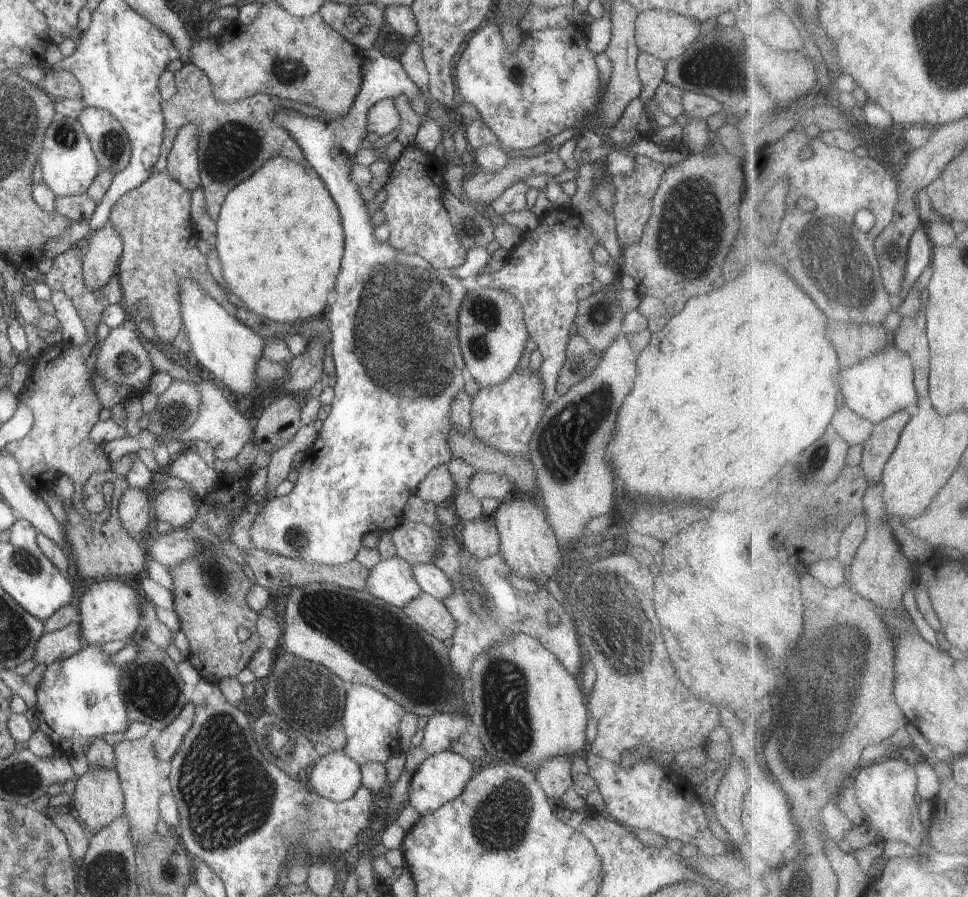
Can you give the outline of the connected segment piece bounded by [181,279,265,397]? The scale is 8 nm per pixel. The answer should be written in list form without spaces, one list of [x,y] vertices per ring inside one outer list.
[[[190,279],[181,282],[181,315],[191,342],[190,362],[222,388],[230,388],[234,397],[237,394],[246,396],[254,391],[265,340],[206,294],[199,283]]]

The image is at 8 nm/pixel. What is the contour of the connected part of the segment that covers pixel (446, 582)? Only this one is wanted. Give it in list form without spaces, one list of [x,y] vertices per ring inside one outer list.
[[[432,563],[415,564],[412,572],[422,593],[442,601],[452,592],[452,583],[448,575]]]

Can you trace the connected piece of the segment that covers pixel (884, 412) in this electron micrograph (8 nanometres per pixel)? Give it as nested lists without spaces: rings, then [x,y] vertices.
[[[895,343],[889,344],[882,352],[868,357],[868,360],[856,364],[854,368],[844,370],[844,392],[846,402],[858,414],[868,417],[873,423],[879,423],[896,412],[902,412],[918,404],[918,387],[914,382],[915,362],[911,354]]]

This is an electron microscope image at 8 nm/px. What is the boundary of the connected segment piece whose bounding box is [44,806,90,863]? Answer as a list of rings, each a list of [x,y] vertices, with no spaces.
[[[52,807],[44,808],[44,812],[49,812],[49,817],[53,823],[64,833],[71,850],[71,855],[76,862],[86,854],[89,845],[89,833],[83,827],[83,824],[75,817],[72,812],[60,813],[54,812]]]

